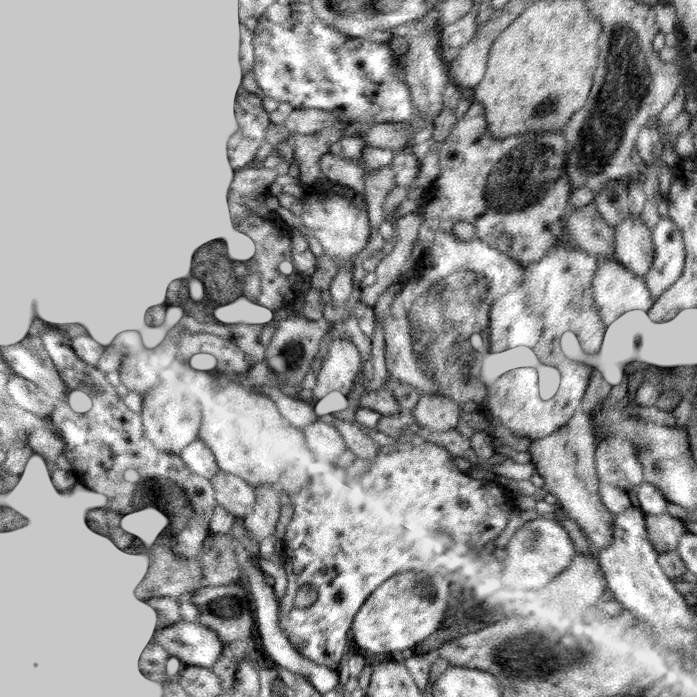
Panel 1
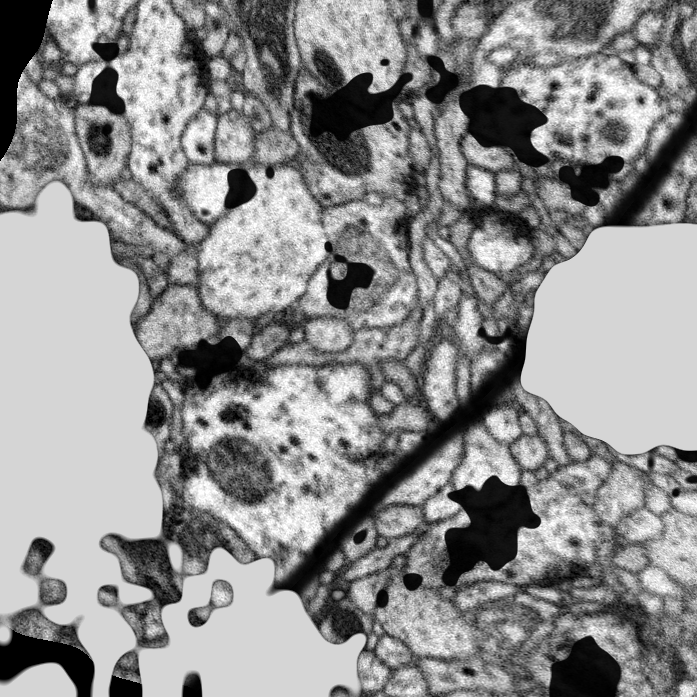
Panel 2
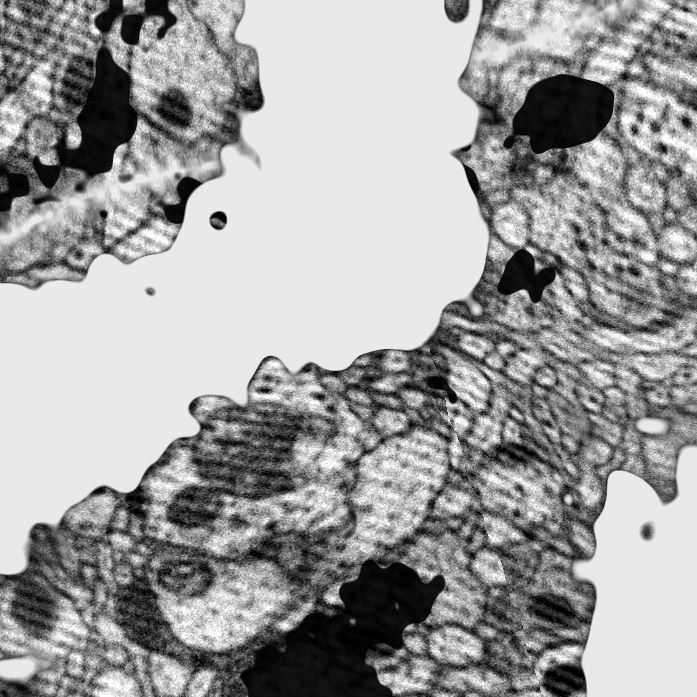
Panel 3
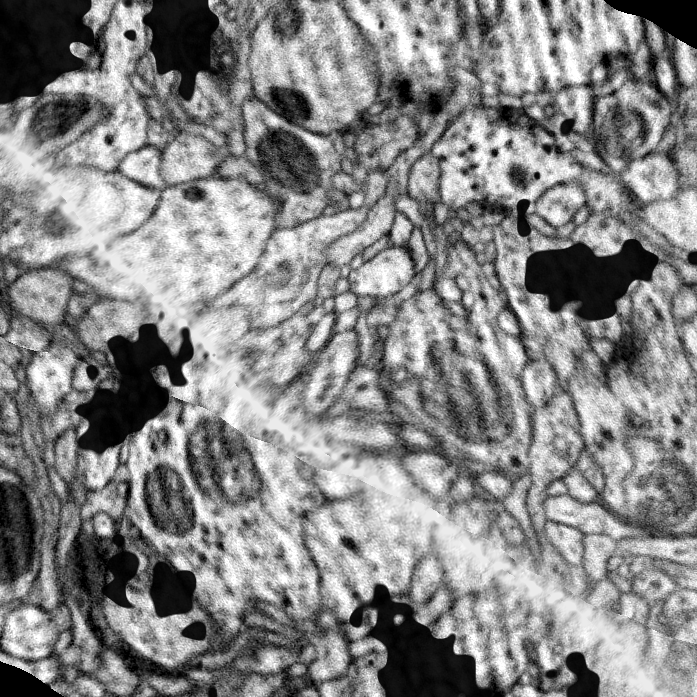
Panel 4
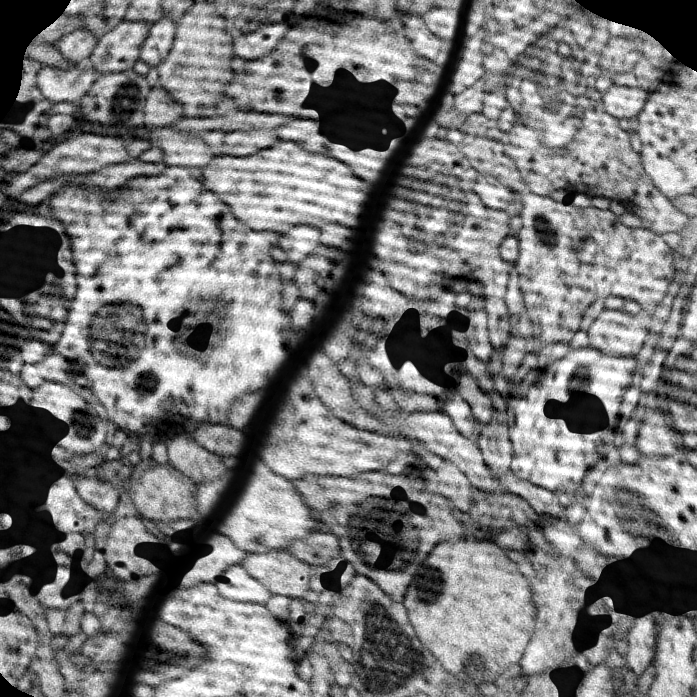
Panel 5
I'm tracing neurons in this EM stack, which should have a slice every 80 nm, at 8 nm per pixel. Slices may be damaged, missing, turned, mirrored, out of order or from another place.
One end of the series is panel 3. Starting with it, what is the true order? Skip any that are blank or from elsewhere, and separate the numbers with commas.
3, 4, 5, 2, 1

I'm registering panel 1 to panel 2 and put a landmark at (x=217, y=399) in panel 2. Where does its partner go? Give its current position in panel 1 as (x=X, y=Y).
(x=485, y=502)

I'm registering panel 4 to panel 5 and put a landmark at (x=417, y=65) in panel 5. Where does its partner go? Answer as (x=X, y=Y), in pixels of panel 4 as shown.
(x=538, y=618)

